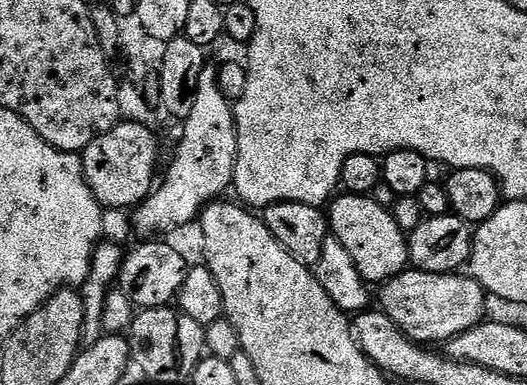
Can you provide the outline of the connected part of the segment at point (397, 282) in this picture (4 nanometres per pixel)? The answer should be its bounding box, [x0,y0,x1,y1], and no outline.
[382,268,489,344]

